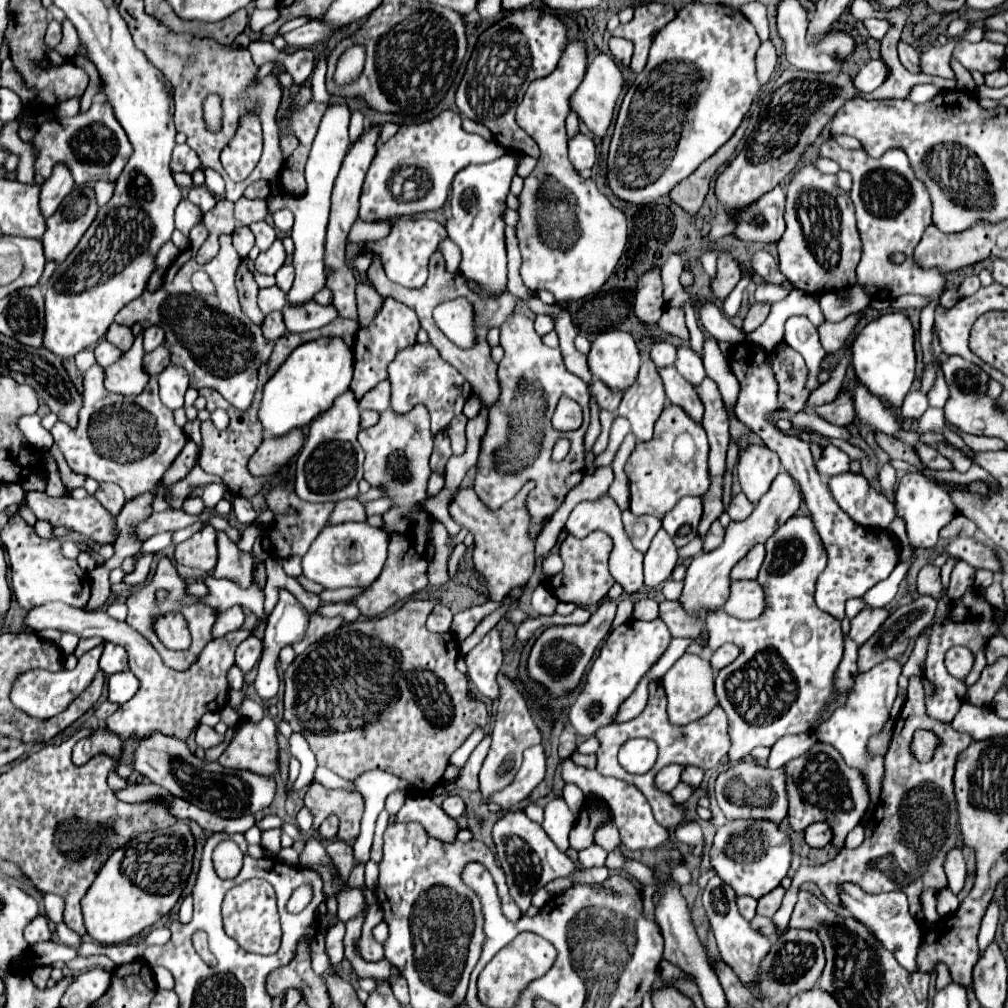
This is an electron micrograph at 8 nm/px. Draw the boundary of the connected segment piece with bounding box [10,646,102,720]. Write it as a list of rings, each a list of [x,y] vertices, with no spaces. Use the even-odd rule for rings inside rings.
[[[94,646],[92,650],[88,650],[80,660],[78,666],[70,672],[46,672],[46,670],[36,670],[36,672],[26,672],[20,674],[12,692],[10,692],[10,700],[16,708],[20,708],[22,712],[36,716],[36,718],[50,718],[54,714],[60,714],[62,710],[66,710],[66,706],[92,682],[94,674],[98,672],[98,660],[102,654],[102,646]]]

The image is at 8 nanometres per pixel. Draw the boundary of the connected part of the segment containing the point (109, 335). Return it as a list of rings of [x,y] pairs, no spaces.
[[[114,324],[114,326],[110,326],[110,330],[106,332],[106,340],[126,352],[126,350],[130,350],[130,346],[132,346],[132,342],[134,342],[134,334],[132,334],[132,330],[130,330],[128,326]]]

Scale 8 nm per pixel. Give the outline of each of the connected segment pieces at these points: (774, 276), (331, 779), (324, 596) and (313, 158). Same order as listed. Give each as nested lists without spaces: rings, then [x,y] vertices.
[[[758,250],[752,256],[752,268],[766,280],[772,284],[782,284],[784,282],[784,274],[780,272],[780,266],[776,262],[776,258],[772,254],[768,254],[766,250]]]
[[[316,768],[314,780],[320,782],[322,786],[326,786],[326,788],[348,788],[348,790],[352,790],[352,786],[348,784],[348,780],[336,776],[334,772],[330,772],[330,770],[326,770],[326,768]]]
[[[350,588],[322,590],[318,596],[322,602],[348,602],[350,598],[354,598],[354,594],[360,594],[360,590],[350,590]]]
[[[328,104],[318,134],[314,138],[310,158],[306,162],[306,184],[308,190],[302,198],[290,196],[274,196],[270,200],[270,214],[289,208],[294,212],[294,228],[292,228],[292,240],[294,240],[294,268],[296,268],[296,280],[292,288],[288,290],[288,302],[292,306],[304,306],[304,302],[312,302],[314,296],[326,286],[324,276],[324,238],[326,238],[326,226],[328,226],[328,212],[330,212],[330,192],[332,184],[338,176],[342,158],[348,150],[350,138],[348,138],[348,124],[350,124],[350,108],[348,104]]]

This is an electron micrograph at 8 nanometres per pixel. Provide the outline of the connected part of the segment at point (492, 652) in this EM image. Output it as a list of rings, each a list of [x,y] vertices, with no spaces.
[[[494,626],[484,640],[466,654],[466,666],[468,666],[468,676],[474,682],[476,690],[482,692],[488,698],[498,698],[498,682],[496,674],[502,666],[502,642],[500,642],[500,632]]]

